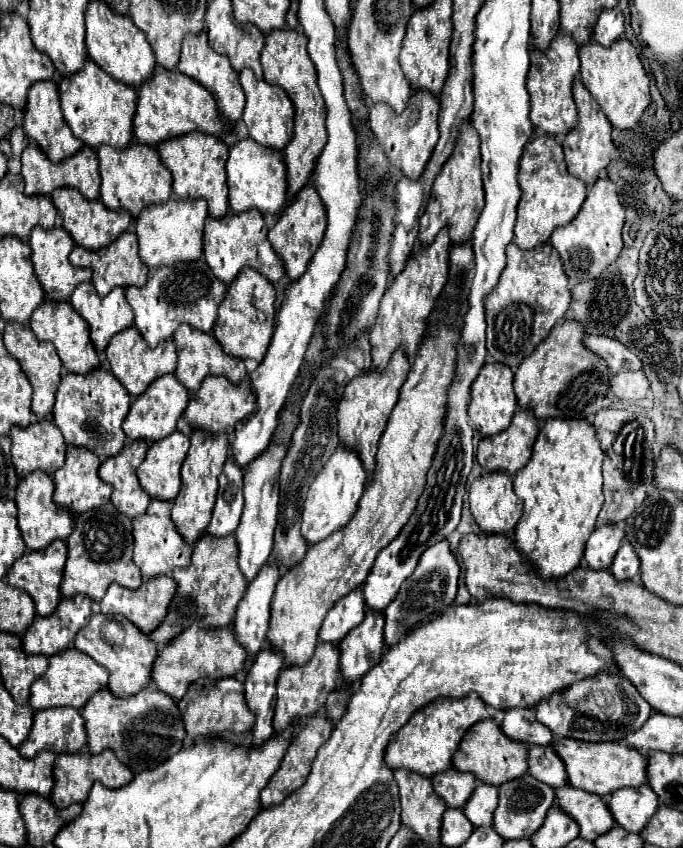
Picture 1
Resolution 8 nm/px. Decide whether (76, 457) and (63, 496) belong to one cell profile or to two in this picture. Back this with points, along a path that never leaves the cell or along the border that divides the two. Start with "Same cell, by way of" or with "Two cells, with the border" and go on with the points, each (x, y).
Same cell, by way of (70, 478)

